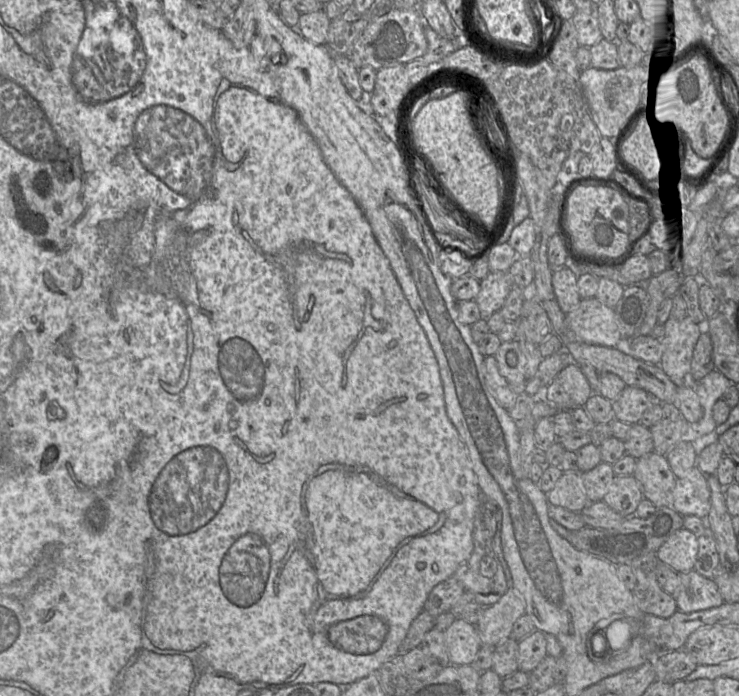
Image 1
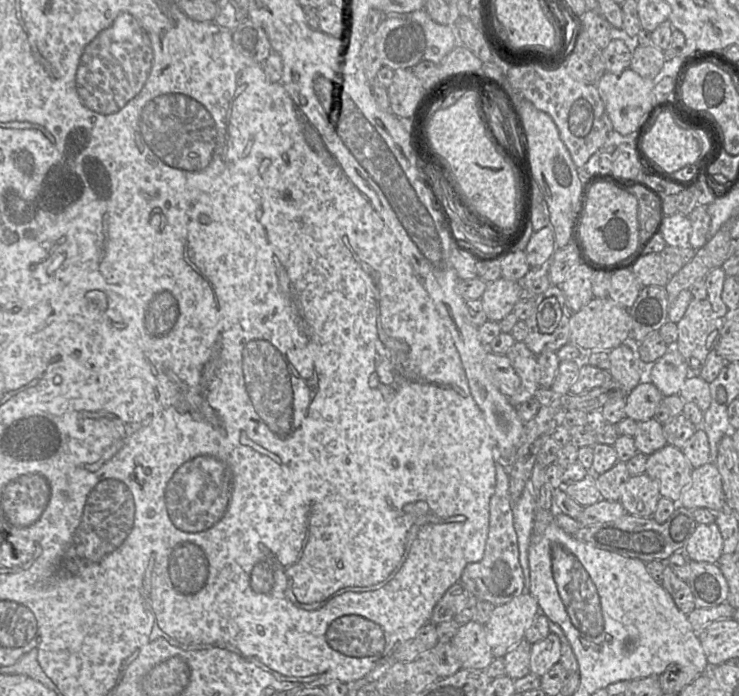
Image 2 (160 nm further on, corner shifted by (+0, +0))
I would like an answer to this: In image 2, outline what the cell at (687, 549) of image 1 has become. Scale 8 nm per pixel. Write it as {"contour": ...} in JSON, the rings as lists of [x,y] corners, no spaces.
{"contour":[[[715,523],[698,524],[683,552],[691,561],[718,563],[722,549],[723,538],[718,526]]]}

